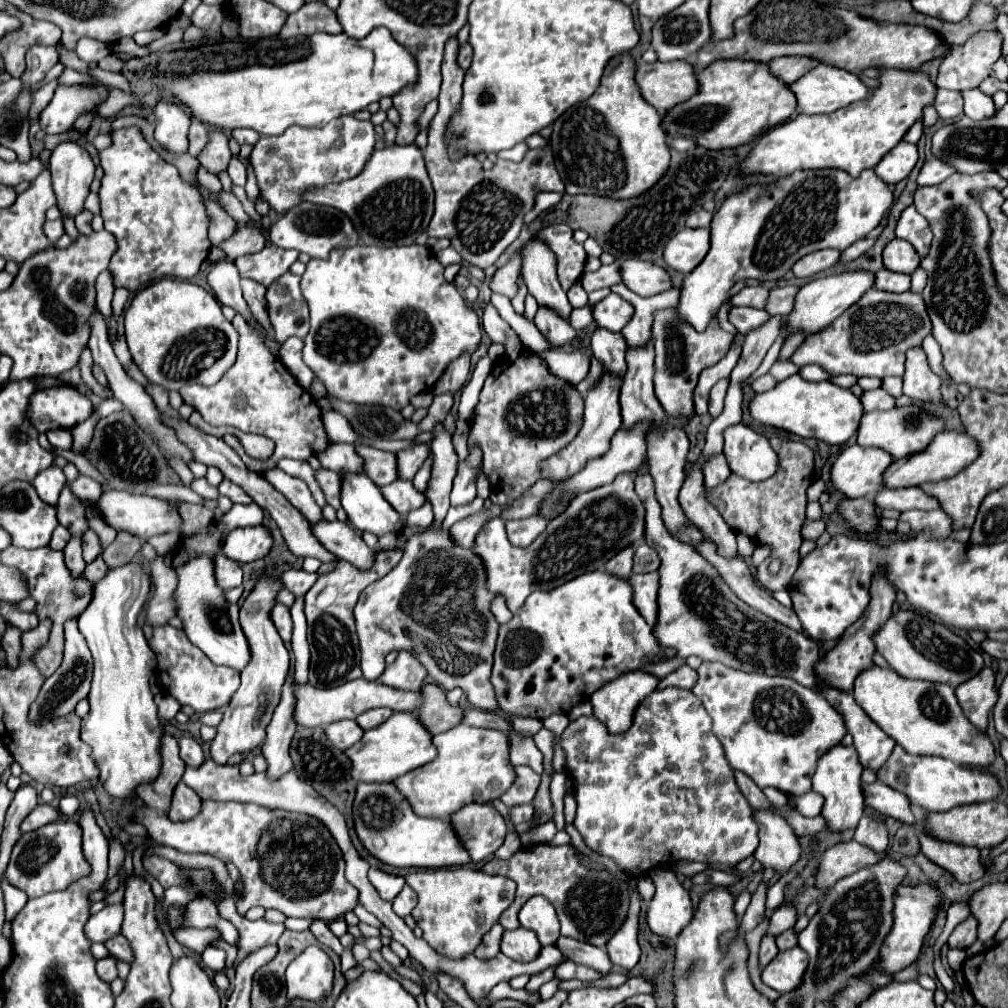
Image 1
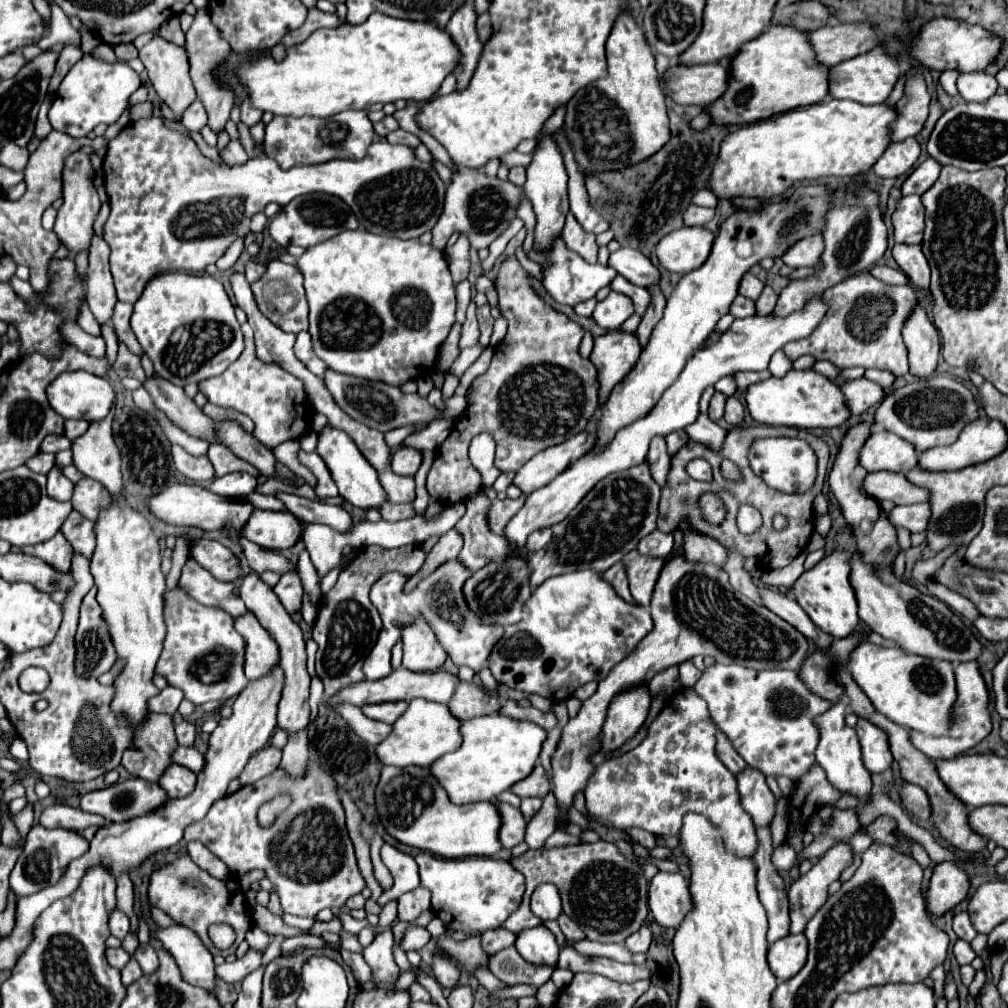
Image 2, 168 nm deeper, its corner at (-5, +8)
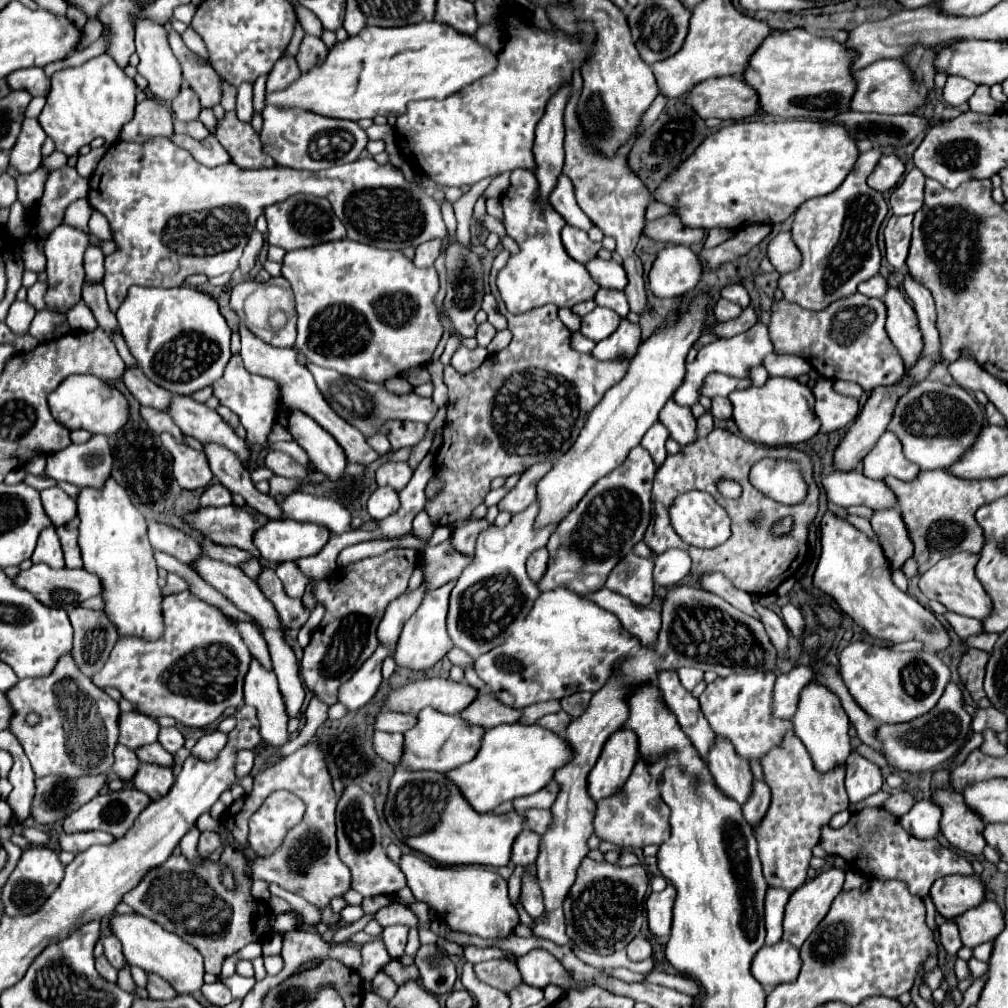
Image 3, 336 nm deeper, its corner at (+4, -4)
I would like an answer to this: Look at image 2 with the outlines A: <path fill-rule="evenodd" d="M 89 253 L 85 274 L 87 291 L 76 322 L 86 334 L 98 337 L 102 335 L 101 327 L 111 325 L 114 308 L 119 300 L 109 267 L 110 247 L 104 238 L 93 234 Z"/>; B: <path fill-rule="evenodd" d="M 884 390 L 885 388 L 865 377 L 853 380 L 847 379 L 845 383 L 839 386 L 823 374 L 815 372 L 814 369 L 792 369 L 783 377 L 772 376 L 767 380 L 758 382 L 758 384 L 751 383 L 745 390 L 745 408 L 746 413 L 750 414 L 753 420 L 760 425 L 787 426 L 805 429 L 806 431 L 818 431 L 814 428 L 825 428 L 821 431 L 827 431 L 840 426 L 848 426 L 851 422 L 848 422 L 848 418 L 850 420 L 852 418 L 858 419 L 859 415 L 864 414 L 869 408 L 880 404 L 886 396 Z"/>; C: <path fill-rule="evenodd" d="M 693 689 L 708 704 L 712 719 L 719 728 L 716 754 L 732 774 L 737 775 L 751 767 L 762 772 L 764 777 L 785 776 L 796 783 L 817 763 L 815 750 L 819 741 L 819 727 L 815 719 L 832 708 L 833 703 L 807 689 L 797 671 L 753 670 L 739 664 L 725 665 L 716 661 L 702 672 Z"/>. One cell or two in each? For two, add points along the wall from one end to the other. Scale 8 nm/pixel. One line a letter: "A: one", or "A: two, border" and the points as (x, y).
A: two, border (85, 299), (87, 307), (100, 327)
B: two, border (840, 386), (845, 405), (852, 417)
C: two, border (719, 730), (734, 748), (749, 766)

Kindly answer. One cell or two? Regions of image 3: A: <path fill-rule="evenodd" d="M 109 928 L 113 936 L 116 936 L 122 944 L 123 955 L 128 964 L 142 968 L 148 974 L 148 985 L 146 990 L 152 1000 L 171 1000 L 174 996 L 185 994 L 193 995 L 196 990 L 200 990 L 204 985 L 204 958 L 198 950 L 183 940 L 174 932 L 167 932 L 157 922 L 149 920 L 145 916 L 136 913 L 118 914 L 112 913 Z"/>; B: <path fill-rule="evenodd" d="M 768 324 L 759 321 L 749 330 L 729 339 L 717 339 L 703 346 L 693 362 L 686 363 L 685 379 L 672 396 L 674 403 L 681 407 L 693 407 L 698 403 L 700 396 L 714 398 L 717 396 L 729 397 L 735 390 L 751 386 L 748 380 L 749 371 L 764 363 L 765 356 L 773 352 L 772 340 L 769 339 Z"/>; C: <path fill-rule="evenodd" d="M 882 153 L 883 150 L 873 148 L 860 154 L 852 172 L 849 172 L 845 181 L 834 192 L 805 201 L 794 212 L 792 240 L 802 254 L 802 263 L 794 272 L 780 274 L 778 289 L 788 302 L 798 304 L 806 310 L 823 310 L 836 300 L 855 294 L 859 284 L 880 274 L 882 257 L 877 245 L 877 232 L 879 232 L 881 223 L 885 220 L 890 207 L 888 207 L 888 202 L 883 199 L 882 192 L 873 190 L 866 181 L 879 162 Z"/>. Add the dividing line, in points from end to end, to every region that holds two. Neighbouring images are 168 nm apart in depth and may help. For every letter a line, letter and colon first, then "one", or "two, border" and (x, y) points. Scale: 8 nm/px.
A: two, border (148, 975), (150, 973), (160, 975), (178, 994)
B: two, border (747, 379), (721, 372), (712, 372), (703, 381), (703, 386), (699, 390), (700, 395)
C: one

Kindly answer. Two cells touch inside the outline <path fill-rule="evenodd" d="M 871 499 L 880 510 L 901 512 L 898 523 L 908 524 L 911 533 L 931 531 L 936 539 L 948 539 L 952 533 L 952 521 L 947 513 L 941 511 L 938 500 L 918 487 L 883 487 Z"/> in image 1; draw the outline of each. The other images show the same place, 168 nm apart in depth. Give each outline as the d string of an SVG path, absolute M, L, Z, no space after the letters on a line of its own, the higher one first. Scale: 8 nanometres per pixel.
M883 487L881 491L871 498L874 505L881 509L893 509L898 512L908 510L931 511L940 509L936 498L927 495L918 487L889 488Z
M941 509L924 511L908 510L899 516L898 523L906 523L911 528L911 533L931 531L936 539L948 539L952 533L949 516Z

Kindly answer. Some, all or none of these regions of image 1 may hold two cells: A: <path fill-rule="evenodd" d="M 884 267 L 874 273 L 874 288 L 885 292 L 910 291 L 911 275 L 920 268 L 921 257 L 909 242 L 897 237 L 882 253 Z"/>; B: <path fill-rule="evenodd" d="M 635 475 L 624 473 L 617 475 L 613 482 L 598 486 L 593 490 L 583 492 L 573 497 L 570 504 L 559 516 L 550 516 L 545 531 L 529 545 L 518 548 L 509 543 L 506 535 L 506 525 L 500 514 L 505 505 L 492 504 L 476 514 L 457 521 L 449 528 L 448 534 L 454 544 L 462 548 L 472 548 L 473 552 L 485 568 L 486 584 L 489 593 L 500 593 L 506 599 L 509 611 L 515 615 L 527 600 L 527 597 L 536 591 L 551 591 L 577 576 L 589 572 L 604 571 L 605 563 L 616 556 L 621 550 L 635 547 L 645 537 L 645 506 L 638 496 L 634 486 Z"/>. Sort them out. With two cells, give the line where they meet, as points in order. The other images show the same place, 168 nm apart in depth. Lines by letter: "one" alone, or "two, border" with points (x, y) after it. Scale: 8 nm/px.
A: two, border (884, 268), (897, 271), (910, 275)
B: two, border (499, 517), (491, 517), (479, 529), (474, 537), (472, 547)

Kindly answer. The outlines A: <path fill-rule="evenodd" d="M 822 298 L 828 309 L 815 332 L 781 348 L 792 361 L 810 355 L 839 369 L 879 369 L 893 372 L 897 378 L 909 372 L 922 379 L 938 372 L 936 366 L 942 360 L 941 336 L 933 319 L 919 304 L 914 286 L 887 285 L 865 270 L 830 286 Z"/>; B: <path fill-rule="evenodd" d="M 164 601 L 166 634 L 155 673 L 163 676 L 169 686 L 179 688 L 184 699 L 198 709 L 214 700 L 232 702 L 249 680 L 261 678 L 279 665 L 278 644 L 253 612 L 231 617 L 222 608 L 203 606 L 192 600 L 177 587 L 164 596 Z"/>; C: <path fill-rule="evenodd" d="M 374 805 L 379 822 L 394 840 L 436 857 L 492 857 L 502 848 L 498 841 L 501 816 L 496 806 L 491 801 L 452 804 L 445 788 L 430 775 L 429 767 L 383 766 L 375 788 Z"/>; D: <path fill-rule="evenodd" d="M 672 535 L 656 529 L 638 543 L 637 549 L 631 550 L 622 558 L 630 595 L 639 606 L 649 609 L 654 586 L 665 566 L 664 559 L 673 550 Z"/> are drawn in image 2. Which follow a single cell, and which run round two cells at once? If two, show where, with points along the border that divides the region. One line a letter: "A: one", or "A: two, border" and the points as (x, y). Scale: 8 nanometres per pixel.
A: two, border (918, 304), (913, 308), (900, 332), (906, 349), (909, 371)
B: two, border (233, 617), (233, 627), (244, 640), (243, 671), (249, 679)
C: one
D: two, border (637, 549), (644, 555), (657, 556), (663, 559)

